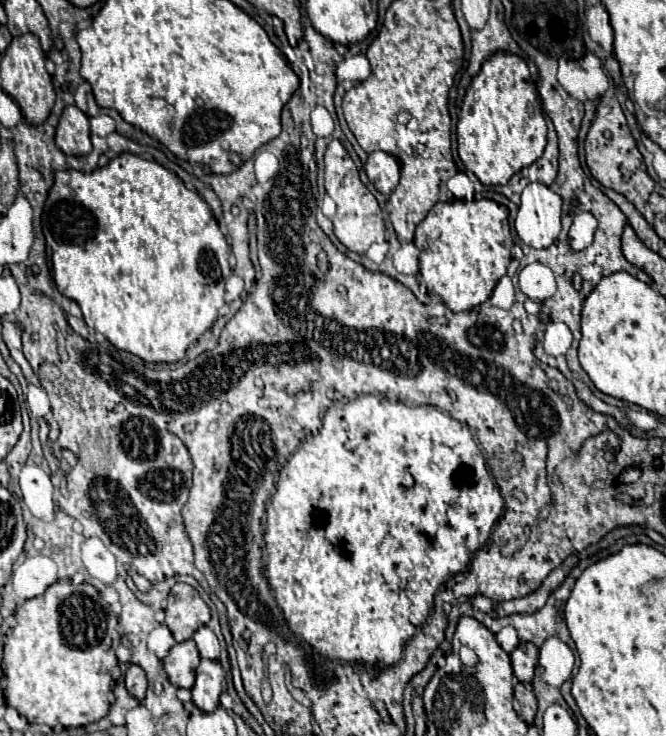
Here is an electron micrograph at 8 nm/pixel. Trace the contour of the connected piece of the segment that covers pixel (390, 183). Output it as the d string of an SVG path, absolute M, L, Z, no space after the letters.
M372 152L368 156L364 170L368 174L368 180L374 184L374 188L384 196L390 196L392 190L398 186L400 166L396 158L386 152Z

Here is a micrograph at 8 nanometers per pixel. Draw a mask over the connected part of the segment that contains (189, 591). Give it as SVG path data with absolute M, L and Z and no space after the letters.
M178 582L168 596L166 606L166 626L170 628L176 642L184 642L192 638L192 634L208 624L210 620L210 608L200 598L200 594L188 586Z

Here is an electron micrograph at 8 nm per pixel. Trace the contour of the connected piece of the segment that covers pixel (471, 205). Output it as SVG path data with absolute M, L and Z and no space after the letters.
M450 200L450 202L438 202L428 216L416 226L414 244L420 250L420 278L424 280L428 292L440 296L440 300L452 310L462 312L470 310L474 306L484 304L496 282L506 276L510 258L512 258L512 234L510 234L510 222L508 222L508 208L502 204L496 204L494 200Z

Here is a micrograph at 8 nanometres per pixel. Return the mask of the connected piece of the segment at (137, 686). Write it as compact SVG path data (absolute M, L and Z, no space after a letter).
M130 664L126 672L126 690L130 696L142 700L146 696L146 674L140 666Z

